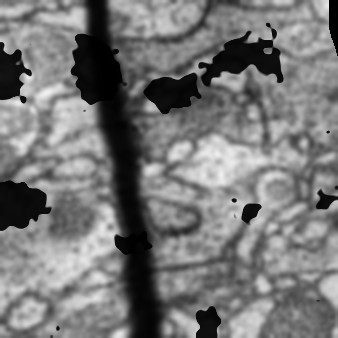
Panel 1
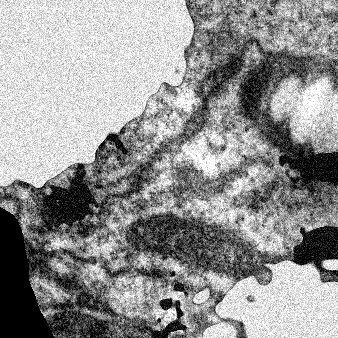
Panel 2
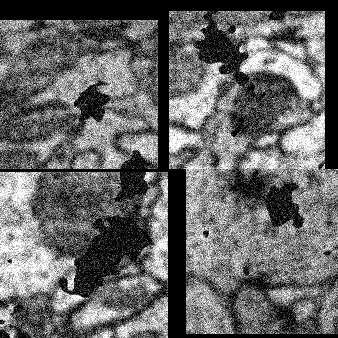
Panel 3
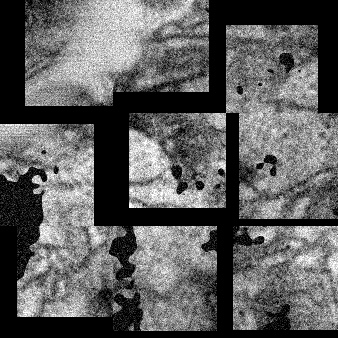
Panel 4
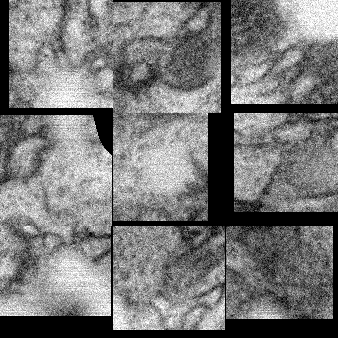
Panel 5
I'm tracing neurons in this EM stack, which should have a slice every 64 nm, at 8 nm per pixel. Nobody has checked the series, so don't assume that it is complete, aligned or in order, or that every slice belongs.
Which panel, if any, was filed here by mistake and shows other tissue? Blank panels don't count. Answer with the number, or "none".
2

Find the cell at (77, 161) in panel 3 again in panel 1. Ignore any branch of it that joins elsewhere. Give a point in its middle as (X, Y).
(81, 167)

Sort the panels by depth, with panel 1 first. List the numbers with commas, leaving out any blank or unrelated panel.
1, 5, 4, 3

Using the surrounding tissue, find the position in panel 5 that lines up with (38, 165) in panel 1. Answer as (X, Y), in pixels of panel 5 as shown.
(290, 62)

